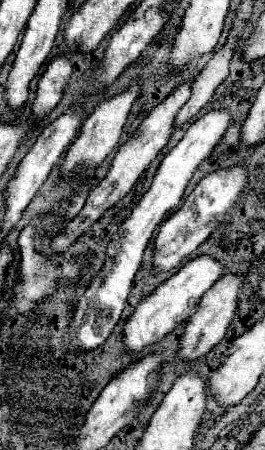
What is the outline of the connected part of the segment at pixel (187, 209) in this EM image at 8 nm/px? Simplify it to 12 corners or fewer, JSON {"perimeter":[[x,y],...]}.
{"perimeter":[[245,168],[205,176],[155,236],[153,270],[179,268],[241,196]]}

